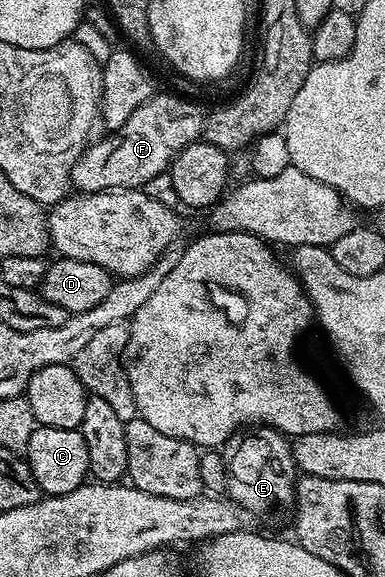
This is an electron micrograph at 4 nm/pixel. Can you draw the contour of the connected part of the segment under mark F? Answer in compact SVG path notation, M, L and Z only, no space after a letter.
M152 94L121 128L104 133L104 138L92 141L83 155L77 159L71 169L71 186L80 194L99 194L102 190L138 190L145 185L151 177L168 173L172 160L179 155L181 148L191 142L200 141L203 137L203 124L205 110L195 102L182 98L179 94Z

